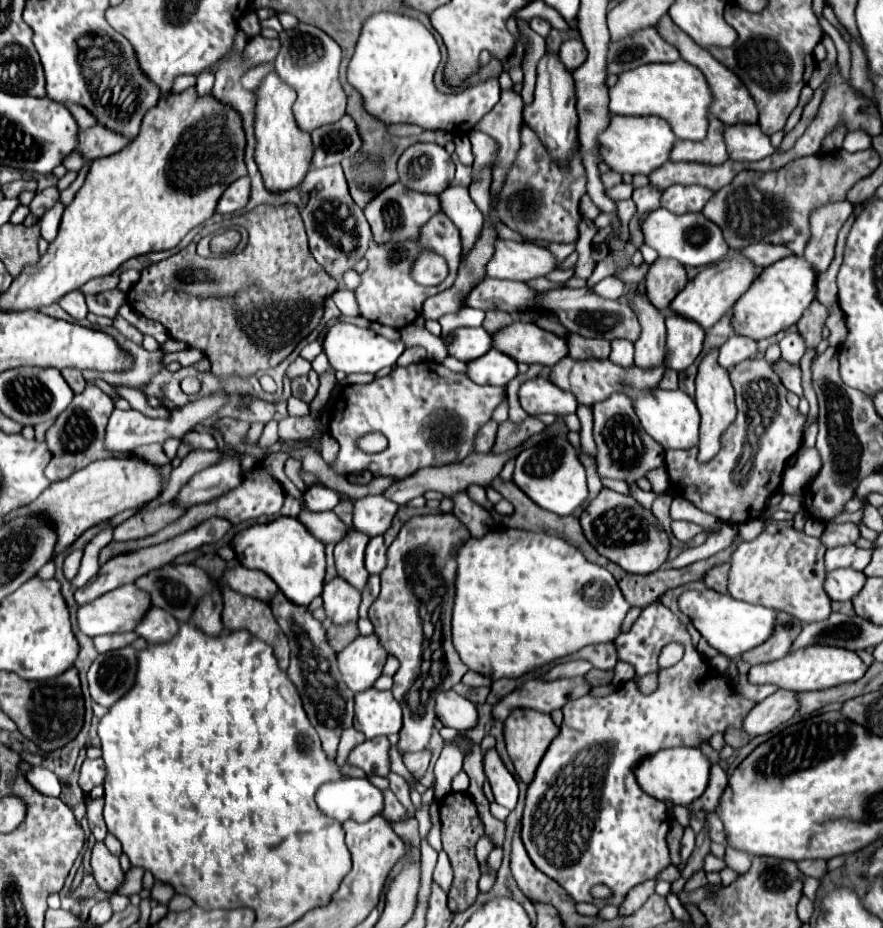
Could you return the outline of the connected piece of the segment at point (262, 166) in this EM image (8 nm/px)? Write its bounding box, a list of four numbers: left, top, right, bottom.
[254,72,312,190]

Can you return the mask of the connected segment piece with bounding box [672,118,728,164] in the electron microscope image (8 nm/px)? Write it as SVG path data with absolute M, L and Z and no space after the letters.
M712 118L712 126L708 128L708 138L704 138L704 142L676 140L676 146L672 148L672 162L724 164L728 160L724 130L726 124L722 124L718 118Z

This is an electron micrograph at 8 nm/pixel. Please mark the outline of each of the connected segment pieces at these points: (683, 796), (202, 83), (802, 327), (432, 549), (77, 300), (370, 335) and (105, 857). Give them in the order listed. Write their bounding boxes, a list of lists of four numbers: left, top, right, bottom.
[[636,748,710,806],[196,72,214,96],[796,300,828,348],[370,514,468,754],[58,290,88,320],[324,324,404,374],[92,842,124,892]]

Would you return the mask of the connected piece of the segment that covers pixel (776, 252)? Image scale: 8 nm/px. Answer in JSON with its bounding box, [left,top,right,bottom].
[738,242,792,268]

